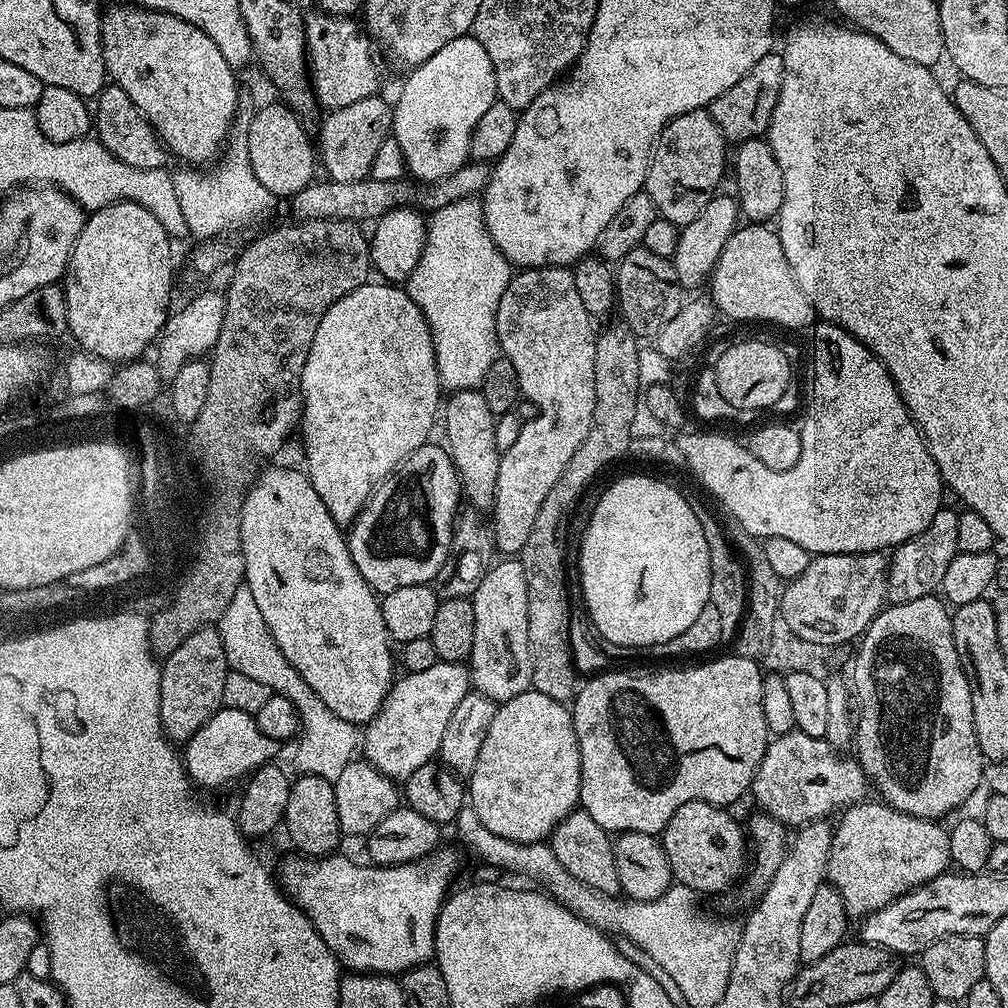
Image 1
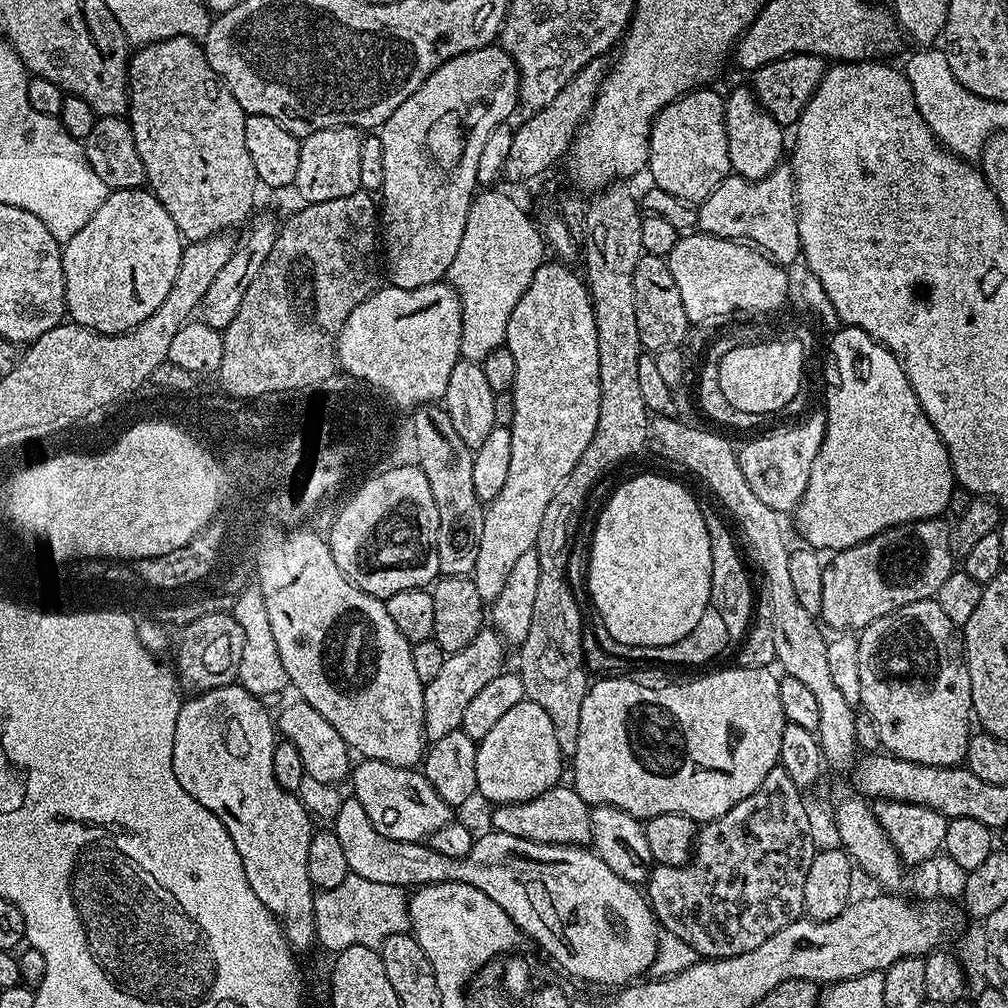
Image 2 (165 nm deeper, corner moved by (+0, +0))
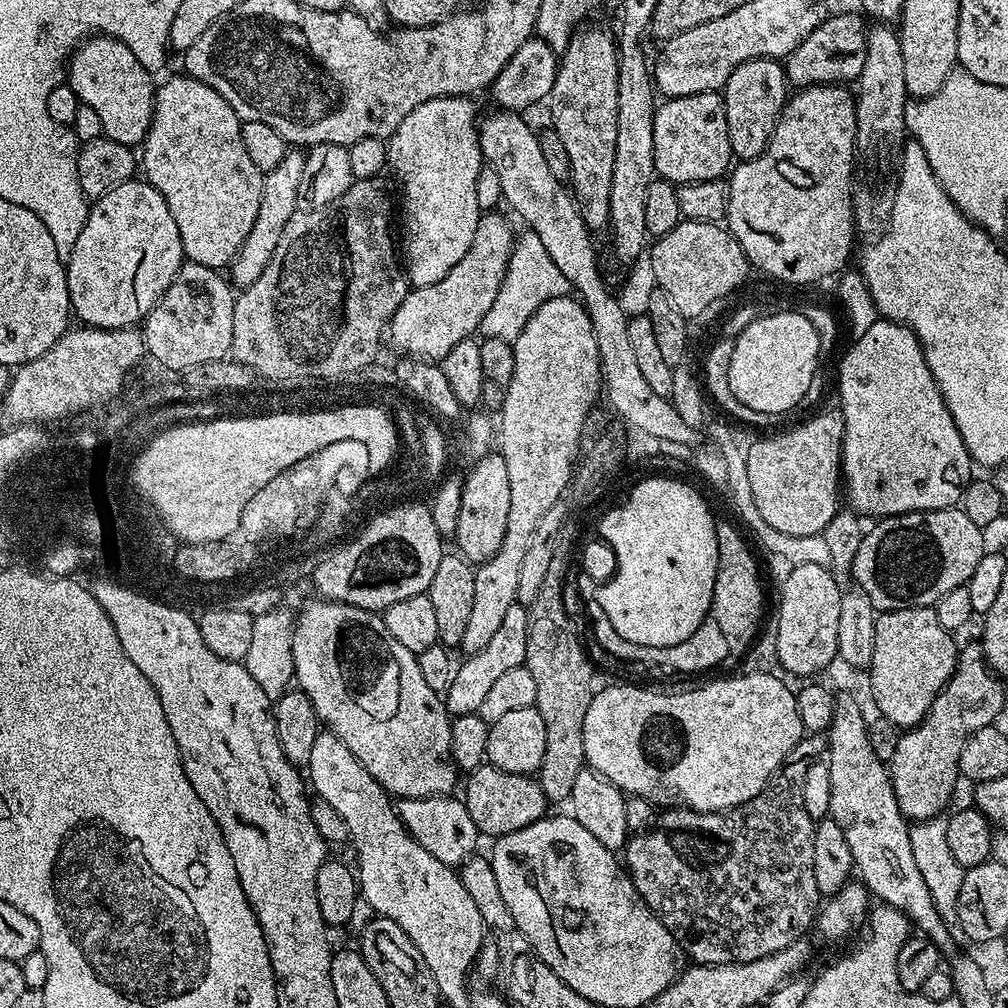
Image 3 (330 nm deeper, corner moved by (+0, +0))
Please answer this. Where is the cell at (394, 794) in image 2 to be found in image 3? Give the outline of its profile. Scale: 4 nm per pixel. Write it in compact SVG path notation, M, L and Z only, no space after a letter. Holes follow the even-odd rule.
M455 795L447 796L423 796L422 798L410 798L409 796L397 799L394 807L400 815L401 822L406 826L408 833L438 862L449 866L459 866L477 851L476 840L478 833L474 826L474 818L466 810L463 799Z

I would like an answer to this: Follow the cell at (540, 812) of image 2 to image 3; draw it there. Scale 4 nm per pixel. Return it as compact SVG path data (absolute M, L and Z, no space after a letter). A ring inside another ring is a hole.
M485 762L473 772L467 773L466 780L468 785L464 788L462 799L470 818L474 818L474 826L481 837L495 838L514 834L514 830L522 830L543 820L549 811L550 801L542 786L534 782L531 775L510 774Z

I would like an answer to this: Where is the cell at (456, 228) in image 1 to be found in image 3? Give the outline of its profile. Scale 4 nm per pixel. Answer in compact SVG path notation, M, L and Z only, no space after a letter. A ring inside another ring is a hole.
M530 230L515 237L512 245L512 253L506 266L506 274L502 278L502 284L498 290L498 296L494 298L494 304L482 318L478 332L481 337L502 338L506 341L513 341L522 332L522 326L552 296L567 296L570 289L566 278L550 262L550 254L546 254L546 246L538 242L538 238Z

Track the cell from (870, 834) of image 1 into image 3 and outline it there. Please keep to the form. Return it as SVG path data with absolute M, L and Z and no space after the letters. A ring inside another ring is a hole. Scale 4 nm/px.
M972 642L959 649L956 658L956 669L949 678L948 684L936 695L930 710L924 719L914 727L907 729L898 742L898 750L894 750L894 758L890 761L890 775L892 789L898 798L898 806L902 810L905 820L909 822L923 822L939 817L940 812L948 804L952 791L956 788L956 780L961 779L958 758L962 754L962 746L966 746L966 738L974 734L974 730L982 730L995 725L1004 708L1004 688L999 676L989 668L984 660L984 652L979 643Z

